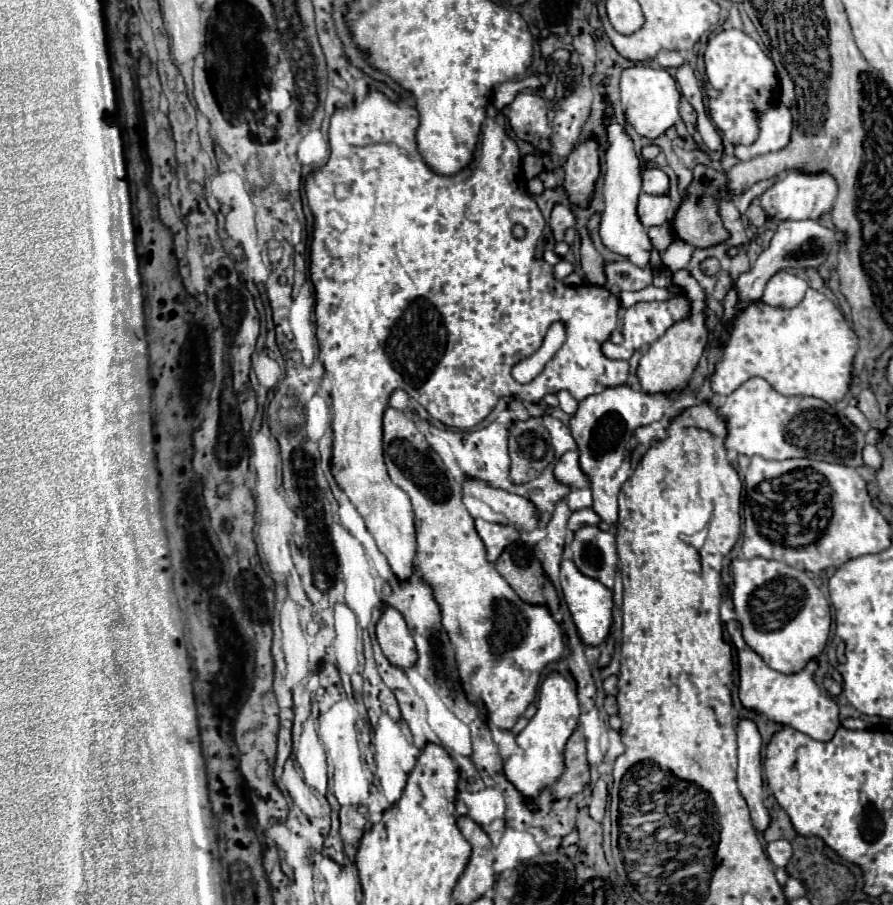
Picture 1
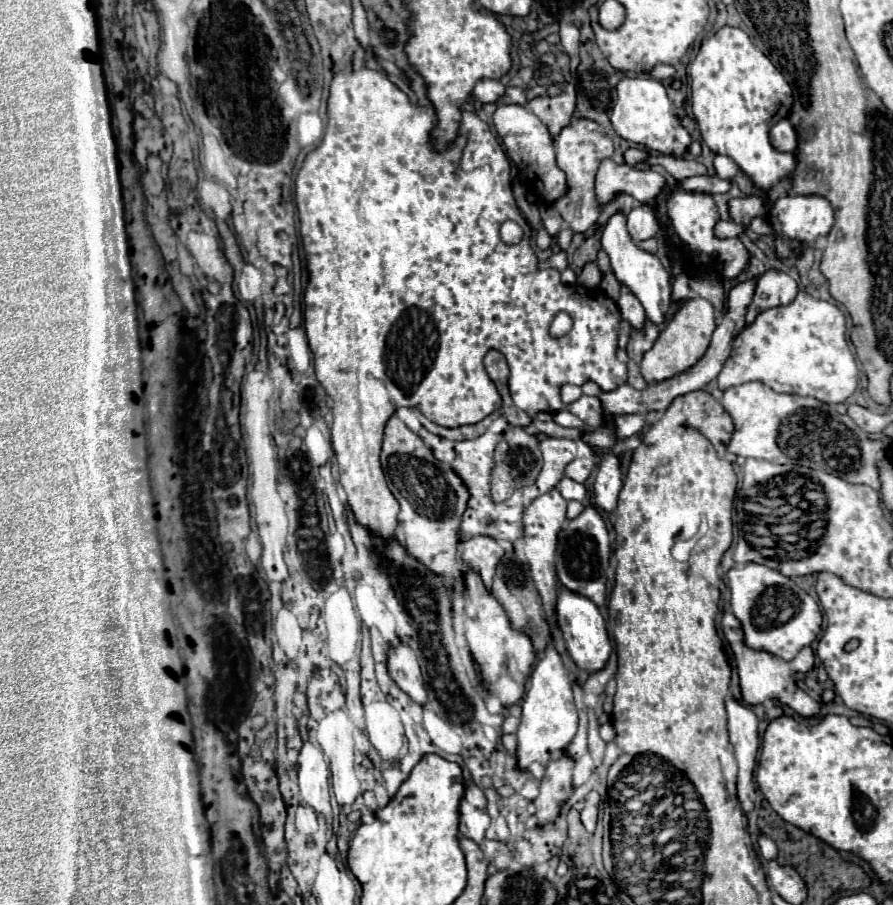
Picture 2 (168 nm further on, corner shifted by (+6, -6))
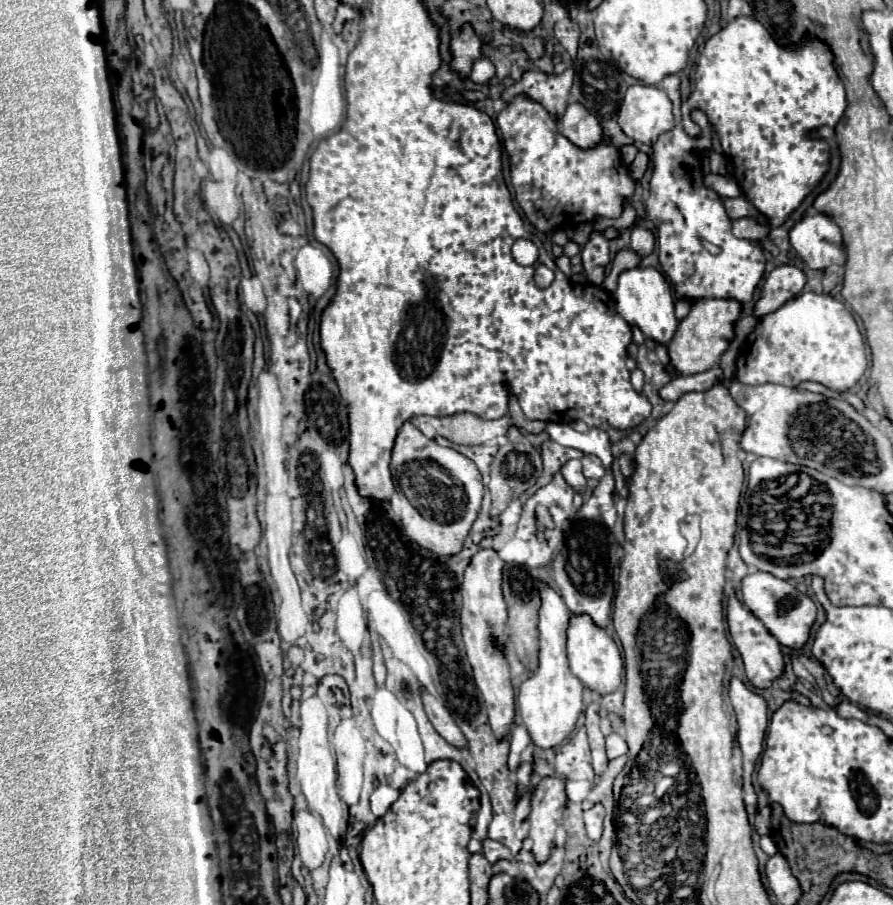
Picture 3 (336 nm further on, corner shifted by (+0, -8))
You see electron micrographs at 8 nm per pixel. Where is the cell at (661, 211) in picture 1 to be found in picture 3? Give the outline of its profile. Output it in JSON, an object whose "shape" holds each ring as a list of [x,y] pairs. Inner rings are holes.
{"shape":[[[634,227],[632,229],[632,243],[630,243],[630,247],[638,255],[642,255],[642,257],[650,255],[652,249],[654,249],[654,243],[656,243],[656,239],[654,239],[650,229],[646,229],[646,227]]]}

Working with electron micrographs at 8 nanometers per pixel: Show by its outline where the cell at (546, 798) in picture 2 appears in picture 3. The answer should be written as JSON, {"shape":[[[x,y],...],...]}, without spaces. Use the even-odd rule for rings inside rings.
{"shape":[[[560,775],[544,777],[534,793],[532,811],[528,815],[532,853],[536,861],[546,861],[554,845],[554,833],[566,807],[566,779]]]}

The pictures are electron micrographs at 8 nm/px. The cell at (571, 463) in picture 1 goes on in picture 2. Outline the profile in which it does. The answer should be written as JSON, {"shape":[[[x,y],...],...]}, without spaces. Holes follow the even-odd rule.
{"shape":[[[574,459],[574,461],[570,461],[568,467],[566,467],[566,477],[574,479],[574,481],[578,481],[578,483],[584,483],[584,481],[590,477],[590,473],[592,473],[594,467],[596,467],[596,465],[594,465],[594,461],[590,461],[590,459]]]}

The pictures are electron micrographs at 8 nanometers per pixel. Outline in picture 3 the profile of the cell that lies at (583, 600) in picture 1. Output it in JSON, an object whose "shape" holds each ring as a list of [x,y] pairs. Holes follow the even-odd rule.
{"shape":[[[572,615],[568,625],[568,661],[572,673],[592,691],[598,691],[598,695],[612,693],[620,687],[620,677],[624,671],[622,653],[614,639],[606,633],[606,629],[598,627],[590,615]]]}

